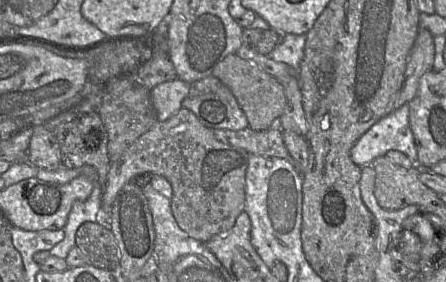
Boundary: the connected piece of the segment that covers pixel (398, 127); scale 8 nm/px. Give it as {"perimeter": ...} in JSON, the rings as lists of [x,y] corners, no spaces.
{"perimeter":[[[406,103],[375,123],[351,149],[352,161],[360,166],[371,165],[378,157],[396,150],[418,165],[417,150],[409,123],[409,104]]]}

